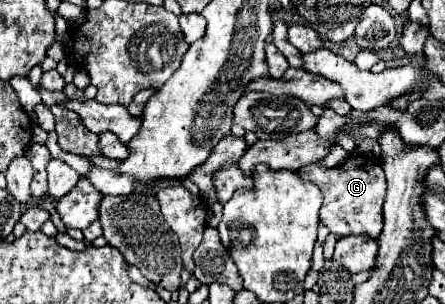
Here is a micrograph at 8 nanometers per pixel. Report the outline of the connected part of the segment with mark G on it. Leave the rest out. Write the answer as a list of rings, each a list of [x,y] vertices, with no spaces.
[[[351,156],[345,166],[325,168],[321,164],[309,164],[299,170],[301,178],[315,182],[325,200],[321,206],[321,222],[331,230],[345,234],[367,234],[379,238],[383,228],[383,202],[385,202],[385,174],[377,158]]]

